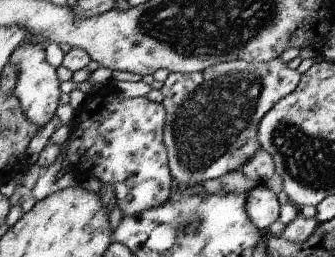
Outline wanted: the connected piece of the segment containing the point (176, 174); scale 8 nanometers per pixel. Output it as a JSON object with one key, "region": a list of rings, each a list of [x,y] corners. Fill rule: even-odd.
{"region":[[[280,57],[268,62],[234,60],[219,62],[208,69],[194,73],[174,72],[168,75],[162,85],[164,99],[162,105],[168,114],[165,125],[164,141],[170,153],[170,170],[176,183],[196,183],[204,185],[211,180],[218,180],[226,173],[240,171],[248,159],[260,147],[258,125],[270,109],[287,97],[300,83],[302,74],[290,69]]]}

